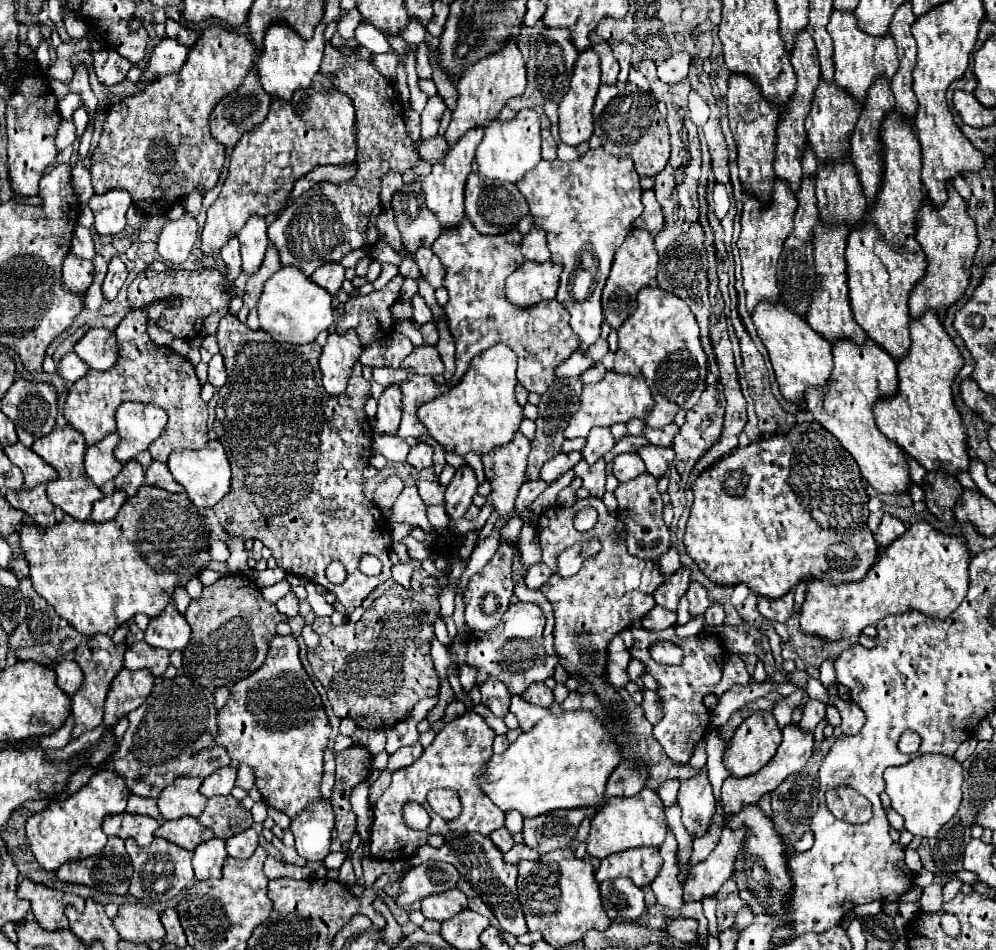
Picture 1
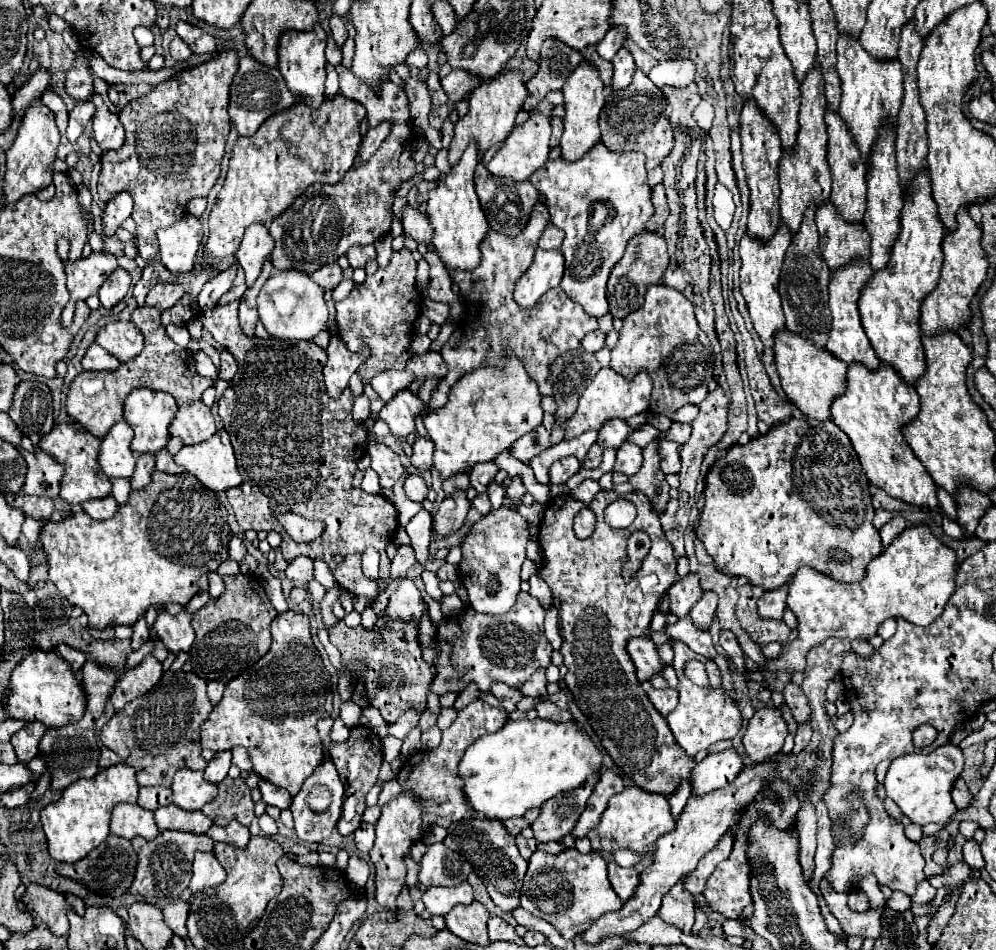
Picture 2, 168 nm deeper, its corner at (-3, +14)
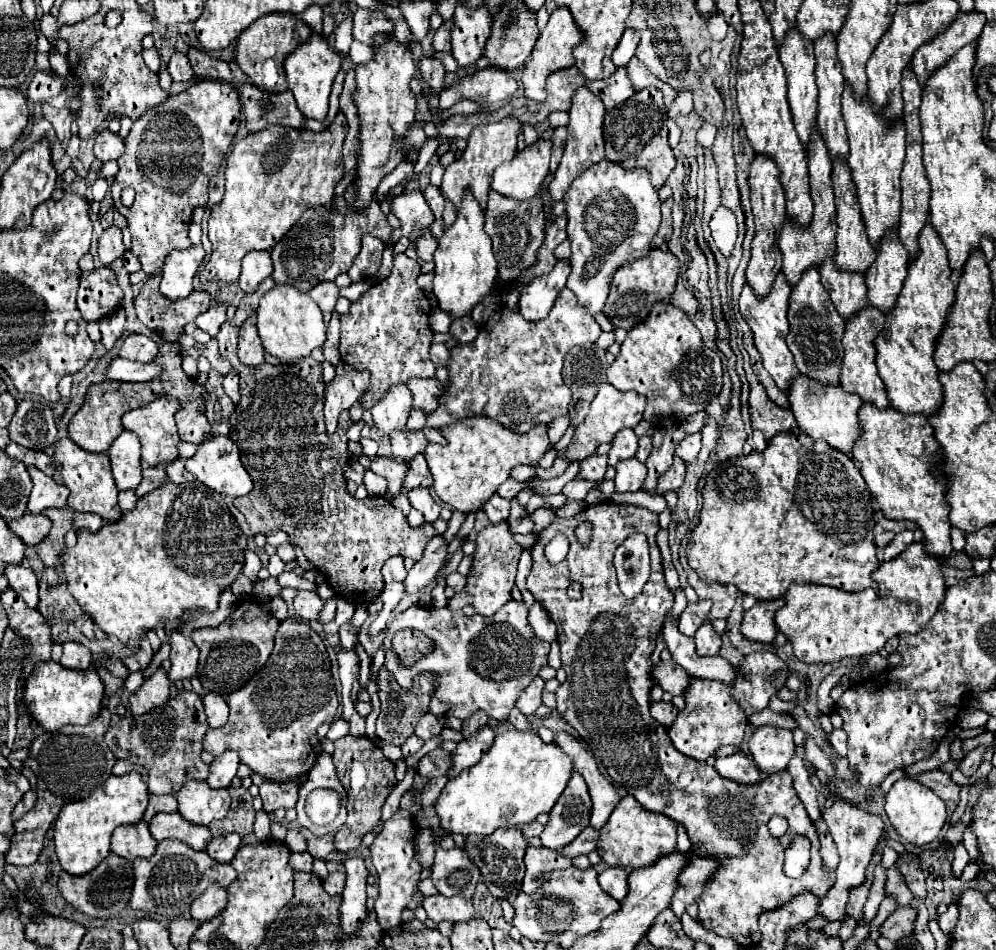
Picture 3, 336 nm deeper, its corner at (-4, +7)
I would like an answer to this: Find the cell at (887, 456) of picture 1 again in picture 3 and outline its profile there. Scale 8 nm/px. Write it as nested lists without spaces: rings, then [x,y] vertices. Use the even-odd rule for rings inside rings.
[[[863,403],[861,411],[863,437],[855,447],[855,461],[861,463],[861,475],[877,499],[883,515],[895,521],[913,521],[923,531],[925,551],[935,557],[949,557],[951,547],[951,523],[947,507],[947,479],[933,473],[933,467],[941,463],[941,447],[933,435],[925,415],[903,415],[893,407],[877,409],[871,403]]]

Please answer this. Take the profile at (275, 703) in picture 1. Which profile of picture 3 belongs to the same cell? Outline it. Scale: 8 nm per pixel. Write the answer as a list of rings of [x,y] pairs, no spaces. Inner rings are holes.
[[[285,619],[275,633],[275,647],[265,667],[245,687],[227,695],[225,699],[231,709],[229,721],[221,729],[207,731],[203,739],[205,751],[217,757],[227,749],[233,749],[239,753],[241,763],[245,763],[251,771],[271,781],[289,781],[299,775],[305,775],[321,753],[321,745],[315,737],[317,727],[321,723],[335,721],[337,707],[339,707],[339,699],[331,675],[331,661],[325,651],[325,643],[321,635],[315,629],[311,629],[307,623],[301,623],[301,619]]]

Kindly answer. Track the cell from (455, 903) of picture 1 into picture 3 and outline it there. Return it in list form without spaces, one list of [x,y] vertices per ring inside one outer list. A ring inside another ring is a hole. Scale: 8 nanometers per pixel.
[[[433,895],[423,899],[423,907],[427,911],[427,917],[435,923],[441,921],[469,921],[473,917],[473,903],[465,897],[443,897]]]

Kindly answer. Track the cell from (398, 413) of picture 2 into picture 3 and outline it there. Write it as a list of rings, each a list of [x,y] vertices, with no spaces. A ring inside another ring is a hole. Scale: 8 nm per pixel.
[[[407,429],[395,431],[391,435],[391,445],[393,445],[393,455],[401,461],[411,461],[415,455],[425,453],[427,443],[439,443],[439,445],[447,445],[445,437],[441,435],[441,431],[437,429],[421,429],[415,433],[409,433]]]

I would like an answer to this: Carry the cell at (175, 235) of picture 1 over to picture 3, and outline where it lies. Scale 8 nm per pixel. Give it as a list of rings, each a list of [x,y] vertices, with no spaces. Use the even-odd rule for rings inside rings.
[[[193,245],[183,251],[171,251],[163,267],[163,279],[159,287],[161,295],[171,301],[185,299],[193,291],[193,277],[203,257],[205,251],[201,245]]]

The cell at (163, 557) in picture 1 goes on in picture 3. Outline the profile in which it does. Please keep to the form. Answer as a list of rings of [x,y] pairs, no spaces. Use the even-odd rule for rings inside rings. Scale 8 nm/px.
[[[165,481],[159,489],[143,495],[123,519],[105,523],[99,531],[79,531],[77,545],[65,549],[63,571],[69,593],[103,633],[117,637],[123,645],[137,645],[143,633],[161,621],[181,619],[193,611],[215,611],[219,595],[231,587],[245,565],[247,535],[227,509],[223,495],[199,481],[175,485]]]

